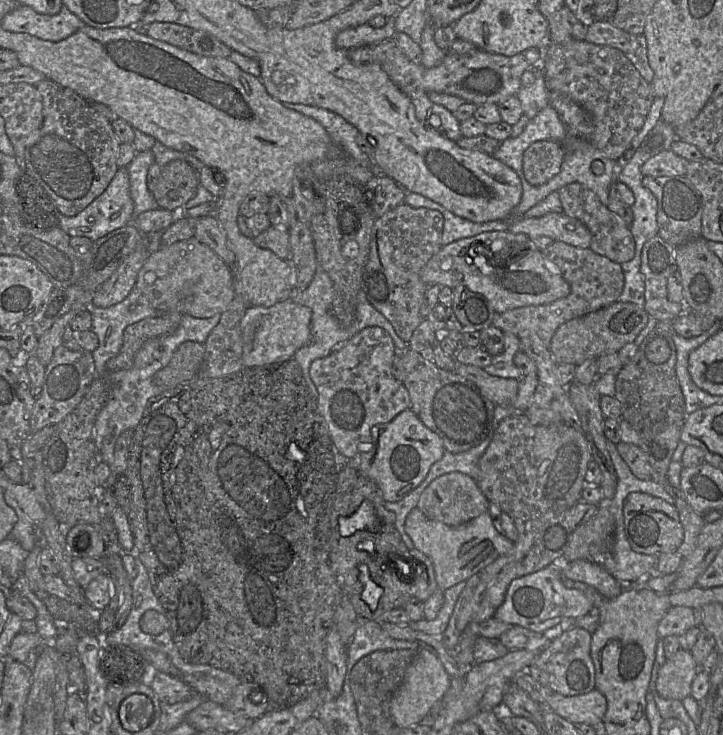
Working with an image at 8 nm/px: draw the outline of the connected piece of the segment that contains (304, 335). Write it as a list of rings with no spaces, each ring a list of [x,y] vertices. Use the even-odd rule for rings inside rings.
[[[292,299],[279,302],[271,307],[250,306],[240,325],[244,367],[260,367],[293,358],[294,354],[310,338],[311,319],[311,310]]]

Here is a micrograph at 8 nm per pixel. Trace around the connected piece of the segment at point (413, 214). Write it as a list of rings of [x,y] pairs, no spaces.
[[[401,203],[374,222],[370,252],[362,275],[362,290],[368,301],[394,327],[397,335],[409,342],[424,319],[420,307],[427,290],[421,271],[427,262],[443,247],[441,244],[444,217],[428,208],[412,208]]]

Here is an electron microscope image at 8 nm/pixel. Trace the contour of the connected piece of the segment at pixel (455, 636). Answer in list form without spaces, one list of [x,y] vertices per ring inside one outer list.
[[[515,412],[496,425],[490,443],[479,459],[477,485],[490,504],[498,506],[512,518],[517,540],[509,554],[499,557],[465,581],[465,588],[442,635],[443,645],[453,655],[484,592],[495,577],[506,565],[522,559],[529,552],[543,527],[581,500],[591,460],[592,453],[583,433],[564,422],[534,425],[523,412]]]

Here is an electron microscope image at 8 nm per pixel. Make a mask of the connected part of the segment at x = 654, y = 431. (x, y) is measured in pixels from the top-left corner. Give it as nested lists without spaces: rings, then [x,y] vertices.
[[[657,321],[654,329],[647,335],[631,361],[623,365],[616,376],[614,397],[621,405],[622,418],[639,434],[639,448],[646,455],[651,466],[652,480],[660,484],[675,500],[684,538],[677,552],[685,559],[695,550],[699,534],[705,525],[703,516],[696,513],[687,502],[681,489],[673,487],[668,480],[668,468],[673,453],[680,440],[680,433],[688,416],[685,412],[685,400],[676,375],[676,347],[673,341],[673,321]]]

